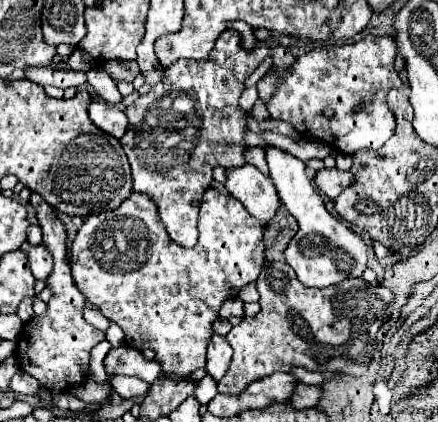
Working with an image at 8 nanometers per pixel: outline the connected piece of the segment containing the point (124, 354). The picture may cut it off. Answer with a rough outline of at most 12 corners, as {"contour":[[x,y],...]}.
{"contour":[[128,346],[110,350],[106,372],[138,376],[152,384],[162,374],[158,360],[146,360]]}

